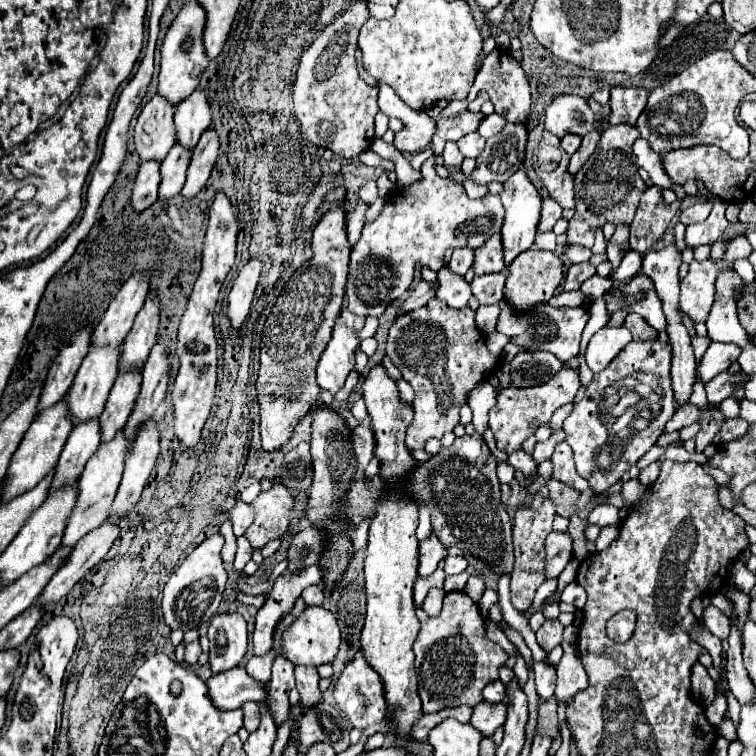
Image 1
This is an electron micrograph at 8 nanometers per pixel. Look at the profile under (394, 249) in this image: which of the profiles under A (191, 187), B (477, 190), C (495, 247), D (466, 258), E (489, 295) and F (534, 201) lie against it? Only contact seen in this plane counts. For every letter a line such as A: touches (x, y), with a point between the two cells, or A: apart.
A: apart
B: touches (469, 196)
C: touches (487, 239)
D: touches (456, 248)
E: apart
F: touches (504, 212)

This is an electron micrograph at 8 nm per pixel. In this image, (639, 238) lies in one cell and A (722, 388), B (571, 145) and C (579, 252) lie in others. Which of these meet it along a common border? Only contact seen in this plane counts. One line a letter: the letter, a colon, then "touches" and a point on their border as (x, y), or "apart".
A: apart
B: apart
C: apart

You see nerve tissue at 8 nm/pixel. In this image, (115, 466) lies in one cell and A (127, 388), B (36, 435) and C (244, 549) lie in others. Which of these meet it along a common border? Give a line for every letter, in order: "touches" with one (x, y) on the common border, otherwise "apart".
A: touches (113, 435)
B: apart
C: apart

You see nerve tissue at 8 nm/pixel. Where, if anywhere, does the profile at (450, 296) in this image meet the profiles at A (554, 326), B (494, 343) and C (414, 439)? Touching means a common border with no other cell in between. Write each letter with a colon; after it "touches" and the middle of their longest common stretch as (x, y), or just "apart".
A: apart
B: apart
C: touches (449, 305)

